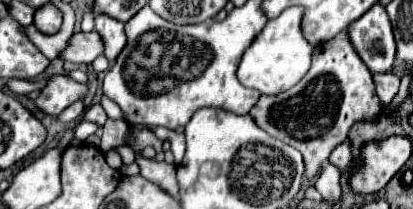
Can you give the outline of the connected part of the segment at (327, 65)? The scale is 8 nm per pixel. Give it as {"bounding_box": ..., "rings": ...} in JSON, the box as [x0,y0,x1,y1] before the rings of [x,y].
{"bounding_box":[250,31,380,179],"rings":[[[342,31],[332,41],[326,41],[314,49],[312,69],[302,77],[300,83],[296,83],[292,89],[278,93],[278,95],[262,95],[258,99],[258,103],[252,107],[250,117],[254,117],[254,123],[260,129],[264,129],[266,133],[270,133],[272,137],[296,147],[304,157],[306,177],[314,179],[320,173],[322,165],[328,163],[330,153],[338,145],[342,145],[342,141],[348,141],[348,133],[356,123],[360,123],[360,121],[374,123],[380,117],[380,101],[374,91],[372,73],[366,69],[362,59],[356,55],[346,31]]]}

